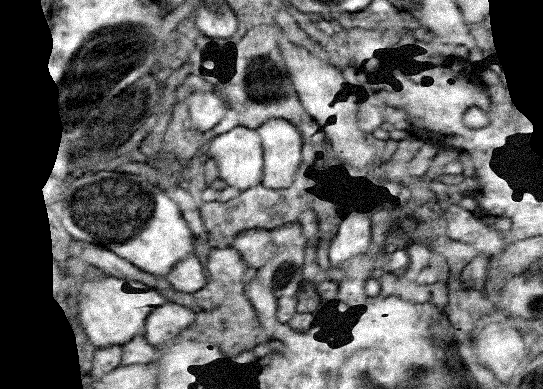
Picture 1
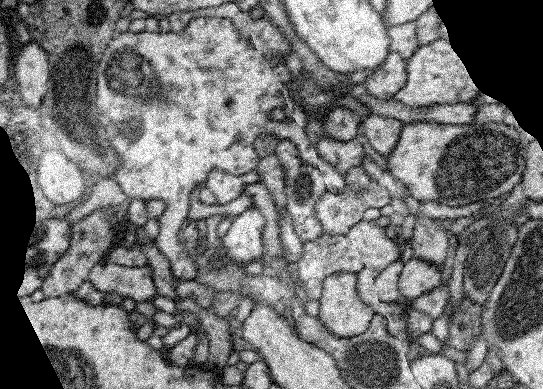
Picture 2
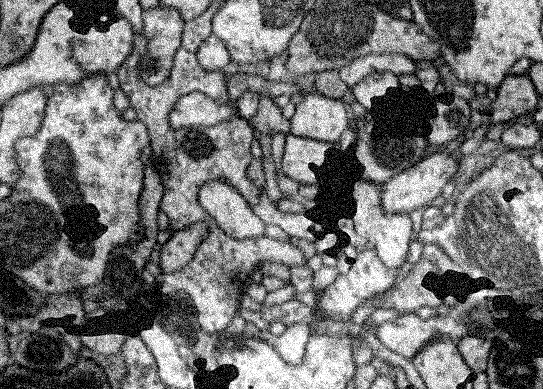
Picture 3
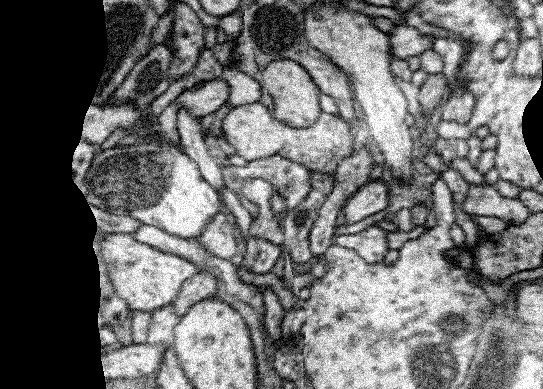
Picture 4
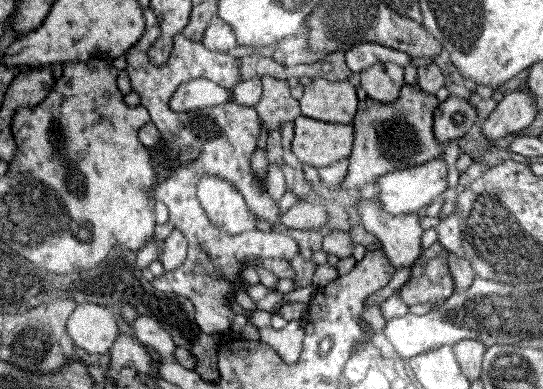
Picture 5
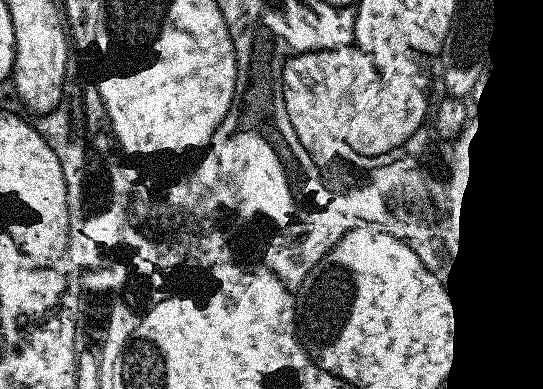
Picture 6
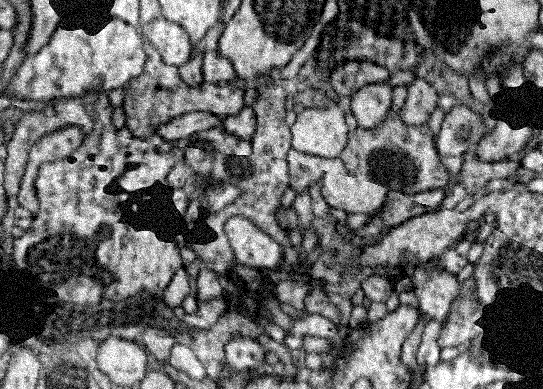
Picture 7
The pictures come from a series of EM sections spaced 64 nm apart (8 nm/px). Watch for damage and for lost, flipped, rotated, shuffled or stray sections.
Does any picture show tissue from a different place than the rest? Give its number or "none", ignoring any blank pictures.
6

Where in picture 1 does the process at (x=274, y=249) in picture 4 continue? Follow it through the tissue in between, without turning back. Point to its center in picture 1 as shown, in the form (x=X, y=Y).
(x=210, y=295)

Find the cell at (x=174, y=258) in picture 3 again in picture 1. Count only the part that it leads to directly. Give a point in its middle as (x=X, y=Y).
(x=401, y=257)

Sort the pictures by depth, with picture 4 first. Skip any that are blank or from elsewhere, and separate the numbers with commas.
4, 2, 1, 7, 5, 3

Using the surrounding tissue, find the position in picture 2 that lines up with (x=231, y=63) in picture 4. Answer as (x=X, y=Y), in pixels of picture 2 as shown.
(x=404, y=313)

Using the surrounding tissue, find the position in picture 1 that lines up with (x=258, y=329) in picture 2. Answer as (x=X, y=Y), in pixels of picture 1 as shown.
(x=362, y=155)

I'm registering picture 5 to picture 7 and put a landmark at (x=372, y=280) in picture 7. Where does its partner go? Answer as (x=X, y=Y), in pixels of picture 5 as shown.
(x=337, y=241)

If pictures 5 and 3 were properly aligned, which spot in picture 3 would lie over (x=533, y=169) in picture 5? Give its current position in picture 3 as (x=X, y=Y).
(x=532, y=162)

